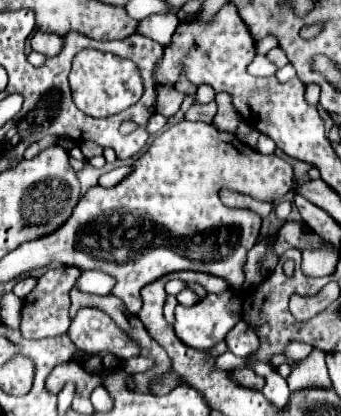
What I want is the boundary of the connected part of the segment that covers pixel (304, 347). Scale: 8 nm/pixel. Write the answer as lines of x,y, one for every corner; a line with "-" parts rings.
291,341
285,349
285,357
287,359
293,359
293,361
299,361
299,359
305,359
309,353
313,351
313,347
309,343
301,343
301,341

